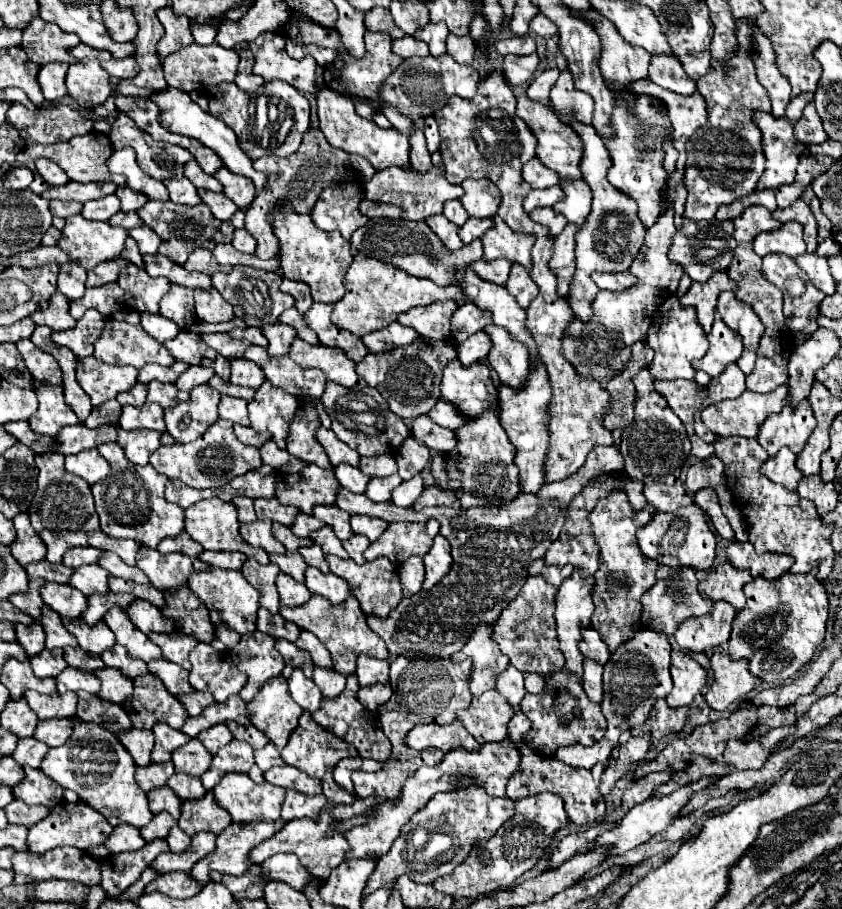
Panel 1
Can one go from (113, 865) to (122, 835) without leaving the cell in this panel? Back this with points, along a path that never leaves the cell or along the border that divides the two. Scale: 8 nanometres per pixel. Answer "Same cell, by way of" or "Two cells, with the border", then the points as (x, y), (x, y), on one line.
Two cells, with the border (110, 855), (119, 854), (120, 852), (136, 851), (144, 848), (144, 846), (146, 846), (147, 843)

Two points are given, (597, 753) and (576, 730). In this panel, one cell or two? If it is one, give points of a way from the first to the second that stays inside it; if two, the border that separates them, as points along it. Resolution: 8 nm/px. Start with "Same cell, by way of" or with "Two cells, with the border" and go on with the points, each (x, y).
Two cells, with the border (550, 758), (559, 747), (574, 744), (590, 747), (604, 737), (607, 720), (605, 715), (602, 714), (600, 704)

